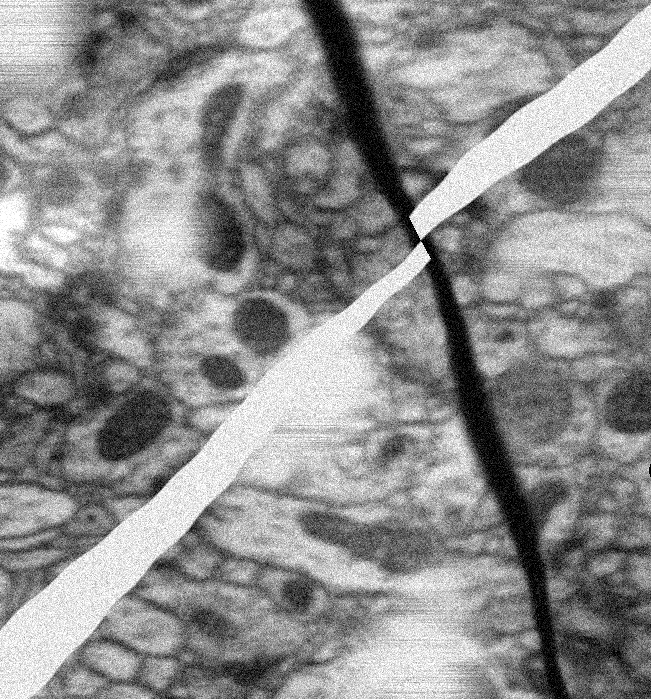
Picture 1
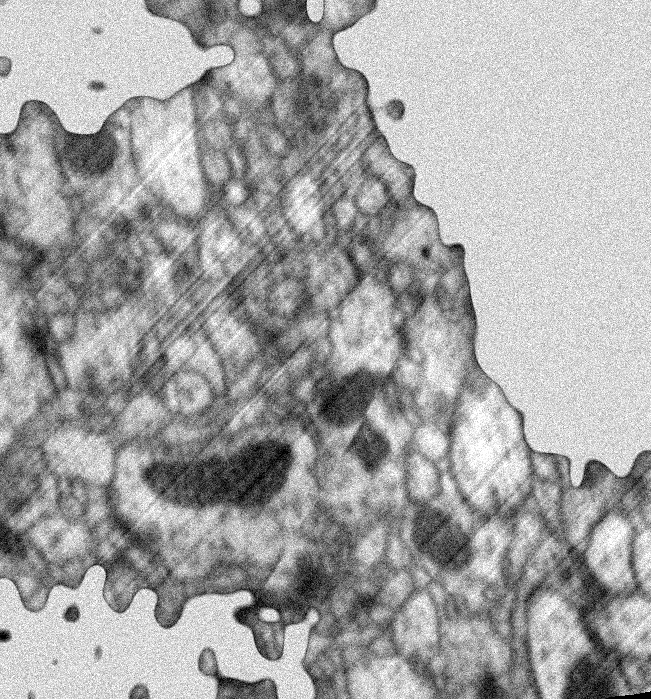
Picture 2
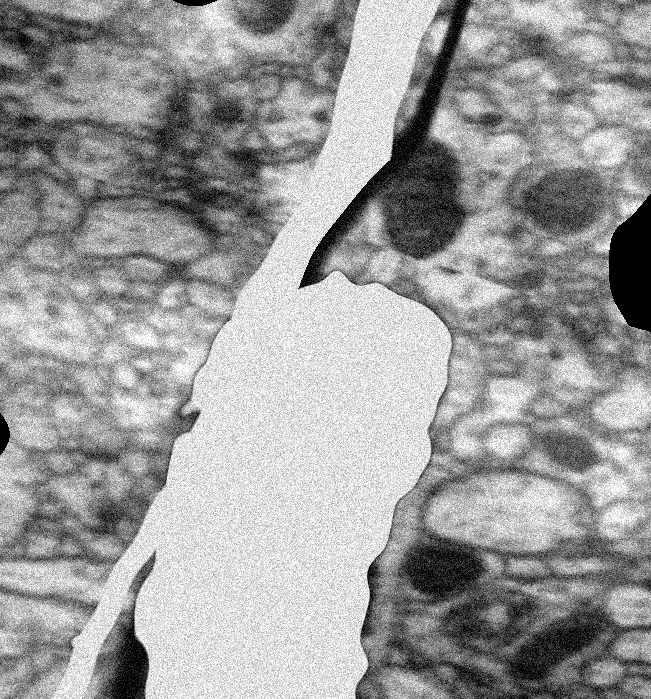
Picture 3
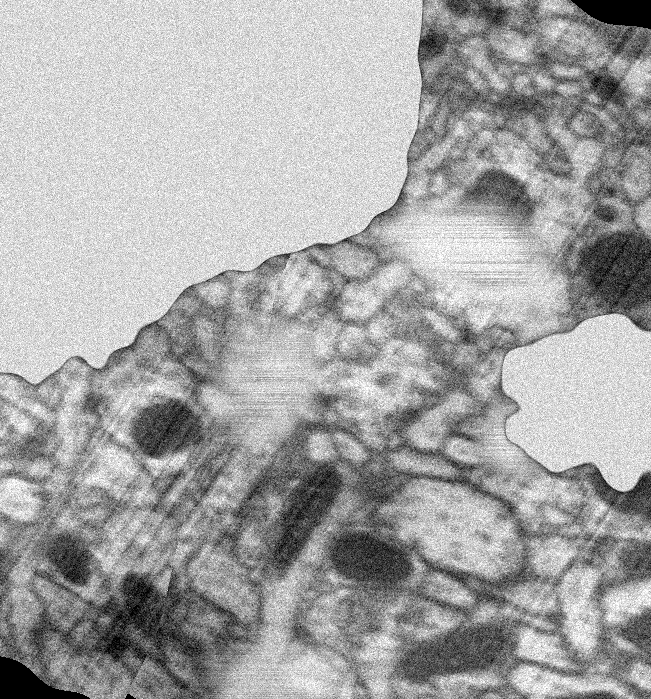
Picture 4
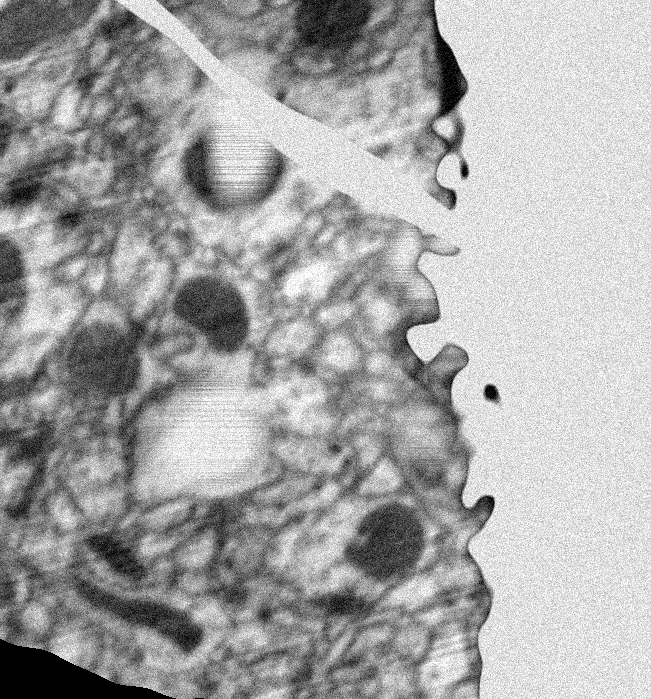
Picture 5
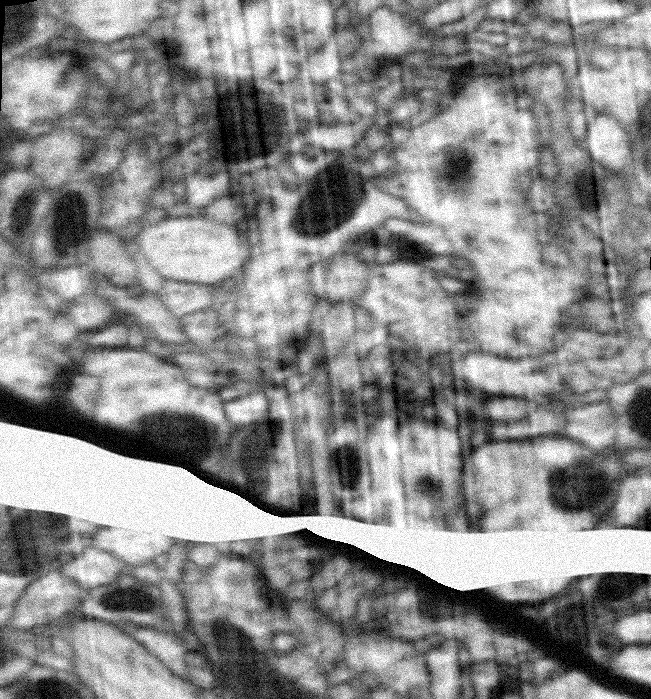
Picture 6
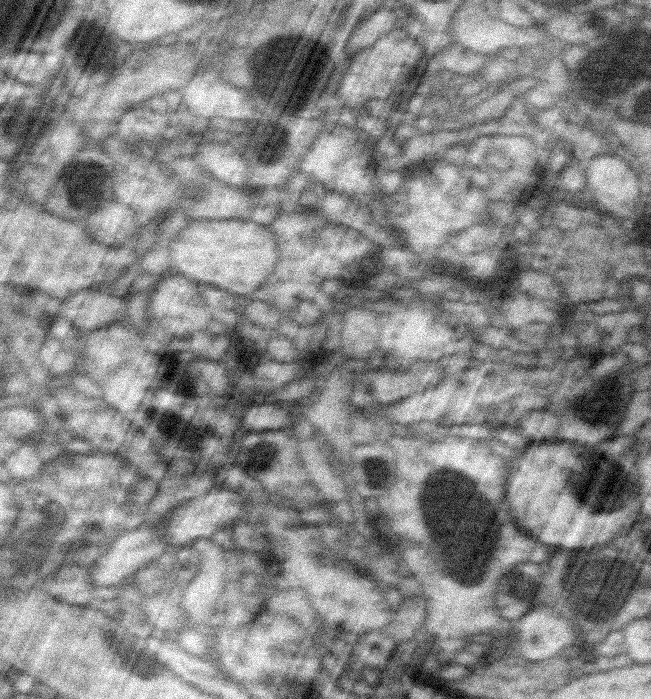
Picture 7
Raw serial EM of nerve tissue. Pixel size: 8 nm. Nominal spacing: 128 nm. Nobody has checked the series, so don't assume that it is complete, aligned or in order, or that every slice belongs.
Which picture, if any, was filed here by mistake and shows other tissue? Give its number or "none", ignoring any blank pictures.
none

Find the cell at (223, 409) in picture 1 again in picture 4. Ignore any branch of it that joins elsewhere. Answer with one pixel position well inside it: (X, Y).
(466, 452)

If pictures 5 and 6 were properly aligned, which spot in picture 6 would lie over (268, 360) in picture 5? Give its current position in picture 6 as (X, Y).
(308, 257)

